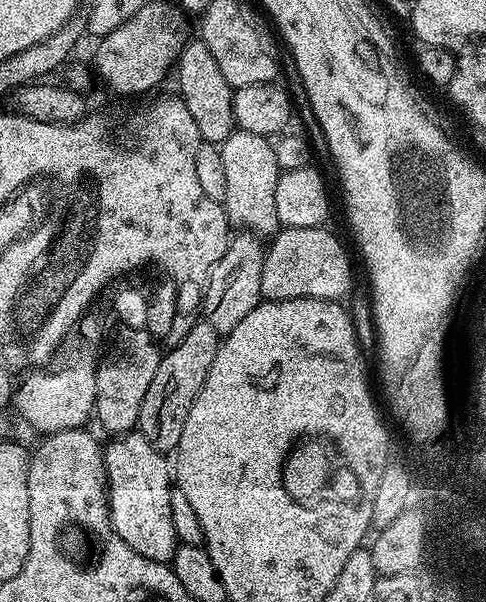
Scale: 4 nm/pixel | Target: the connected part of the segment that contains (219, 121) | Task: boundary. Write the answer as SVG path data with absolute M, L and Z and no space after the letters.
M200 39L188 42L175 67L175 75L179 77L178 92L191 111L202 138L210 144L220 145L235 131L236 121L233 109L233 88L226 81L215 57Z

